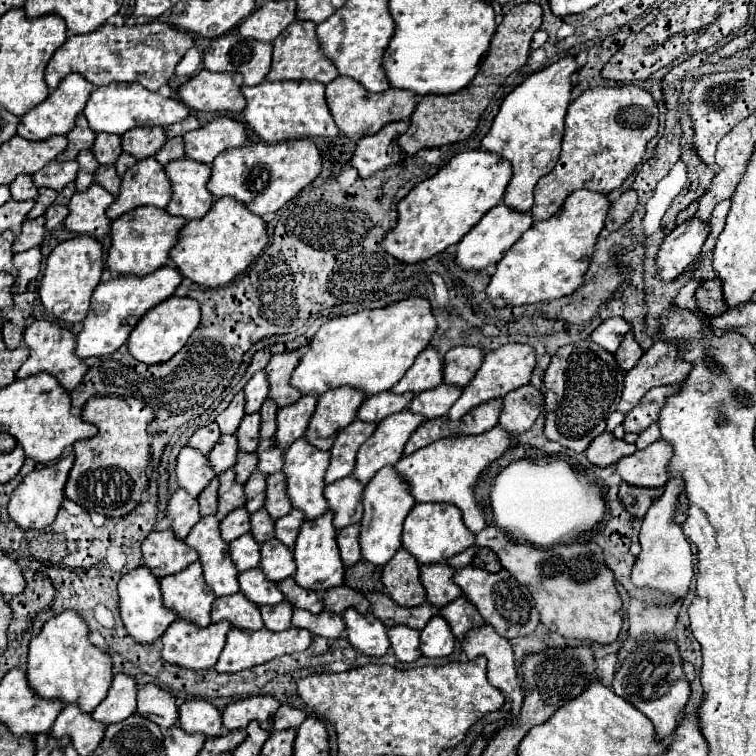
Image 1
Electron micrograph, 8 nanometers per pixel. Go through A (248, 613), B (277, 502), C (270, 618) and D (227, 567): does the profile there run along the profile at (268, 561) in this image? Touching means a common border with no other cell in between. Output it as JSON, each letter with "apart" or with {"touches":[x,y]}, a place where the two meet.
{"A":"apart","B":"apart","C":"apart","D":"apart"}

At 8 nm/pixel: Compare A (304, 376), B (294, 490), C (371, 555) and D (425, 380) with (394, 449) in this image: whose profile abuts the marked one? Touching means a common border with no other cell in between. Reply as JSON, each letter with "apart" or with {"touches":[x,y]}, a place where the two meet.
{"A":"apart","B":"apart","C":{"touches":[378,470]},"D":"apart"}

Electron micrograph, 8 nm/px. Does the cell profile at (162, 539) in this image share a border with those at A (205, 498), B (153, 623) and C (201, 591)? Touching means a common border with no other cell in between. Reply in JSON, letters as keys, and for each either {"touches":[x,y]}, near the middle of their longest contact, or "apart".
{"A":"apart","B":{"touches":[151,572]},"C":{"touches":[180,571]}}

